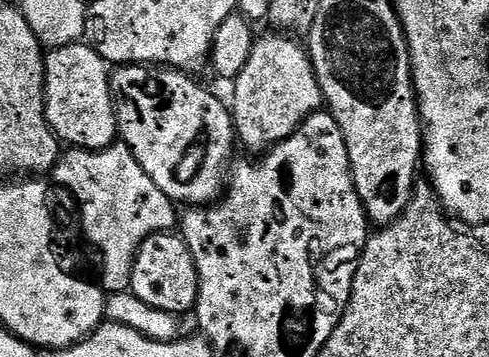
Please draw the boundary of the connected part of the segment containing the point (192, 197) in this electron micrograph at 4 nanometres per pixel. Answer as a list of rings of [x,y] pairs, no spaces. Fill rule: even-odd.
[[[121,65],[119,67],[113,68],[111,70],[111,74],[112,74],[112,87],[114,90],[114,97],[115,97],[115,102],[116,102],[116,123],[118,126],[118,137],[119,137],[119,140],[123,142],[123,144],[127,145],[128,150],[132,152],[132,154],[134,155],[134,159],[138,159],[138,163],[142,167],[142,171],[146,171],[146,175],[150,175],[150,179],[154,179],[154,183],[158,183],[158,187],[161,189],[161,191],[164,192],[164,194],[167,195],[168,198],[170,198],[173,201],[173,203],[181,203],[180,201],[188,201],[184,203],[187,203],[189,206],[195,207],[198,205],[206,205],[206,204],[215,202],[217,198],[219,198],[221,194],[225,192],[226,182],[230,176],[230,162],[233,160],[232,144],[235,146],[238,141],[238,138],[236,135],[236,125],[232,121],[231,108],[229,108],[229,106],[225,104],[225,102],[223,105],[223,103],[220,102],[219,99],[216,98],[215,95],[212,94],[210,90],[203,89],[203,87],[200,86],[199,83],[196,82],[194,78],[192,78],[195,76],[189,75],[187,72],[185,72],[185,70],[182,70],[182,69],[174,69],[171,67],[161,67],[158,65]]]

